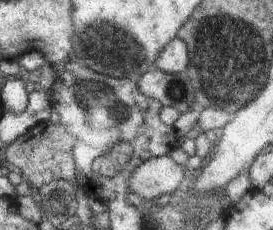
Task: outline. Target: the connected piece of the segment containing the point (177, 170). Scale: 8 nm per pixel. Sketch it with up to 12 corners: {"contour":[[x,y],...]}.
{"contour":[[169,155],[142,162],[129,192],[155,202],[186,183]]}

